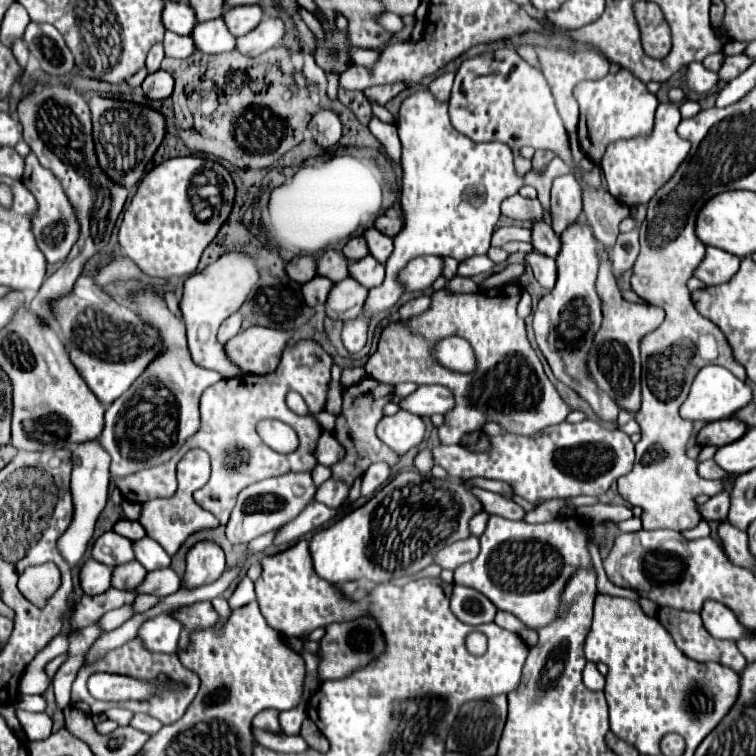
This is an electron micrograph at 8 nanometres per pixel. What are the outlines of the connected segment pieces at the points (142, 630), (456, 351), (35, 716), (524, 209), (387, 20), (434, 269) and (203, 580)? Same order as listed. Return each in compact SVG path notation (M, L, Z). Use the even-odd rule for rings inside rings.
M163 613L147 619L139 627L137 637L141 639L143 647L151 653L175 653L179 633L181 633L181 623Z
M449 337L435 345L435 357L441 365L453 369L453 371L473 371L475 369L475 357L471 351L471 345L465 339Z
M17 711L17 719L29 741L41 741L51 735L51 719L47 713L25 713Z
M517 193L501 203L501 213L519 221L537 221L543 217L543 207L537 199L525 199Z
M383 13L379 17L379 21L381 21L381 25L385 25L385 29L389 29L393 33L397 33L397 31L401 31L405 27L403 19L399 15L395 15L395 13Z
M435 255L415 257L399 271L399 281L405 291L423 291L441 275L441 269L443 261Z
M199 541L187 551L185 589L213 583L225 571L225 553L215 541Z

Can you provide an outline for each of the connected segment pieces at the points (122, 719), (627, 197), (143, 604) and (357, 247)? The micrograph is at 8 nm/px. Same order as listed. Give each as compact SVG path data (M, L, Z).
M119 707L107 709L107 711L105 711L105 715L107 715L107 719L117 721L119 725L129 725L129 721L131 721L131 717L133 717L133 713L131 713L131 711L127 711L127 709L119 709Z
M659 103L657 113L655 113L655 125L653 131L645 137L631 137L631 139L621 139L615 141L607 147L603 159L601 159L601 169L609 187L609 193L625 203L625 205L635 205L635 203L647 203L663 185L673 177L677 167L685 161L689 155L691 143L677 133L677 125L681 123L679 115L679 105L675 103Z
M141 595L141 597L137 597L135 601L133 601L133 613L137 615L137 613L145 613L145 611L149 611L153 605L157 605L159 603L159 599L157 597L153 597L153 595Z
M353 237L353 239L347 241L347 245L341 251L345 253L345 257L349 257L349 261L363 259L367 255L367 251L365 251L365 239L363 237Z

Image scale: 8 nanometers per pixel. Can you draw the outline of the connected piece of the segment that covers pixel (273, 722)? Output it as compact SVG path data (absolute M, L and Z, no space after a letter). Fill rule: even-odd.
M266 709L261 711L253 719L253 725L255 727L261 727L261 729L271 729L271 731L281 731L279 729L279 711L275 709Z

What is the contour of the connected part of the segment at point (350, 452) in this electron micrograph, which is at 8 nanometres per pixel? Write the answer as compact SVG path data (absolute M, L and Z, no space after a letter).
M363 379L359 385L351 385L343 391L343 409L337 417L337 431L335 431L335 437L341 441L341 445L345 445L347 449L347 455L343 461L339 461L337 465L333 465L333 479L343 479L345 483L353 485L355 477L363 475L365 469L371 465L371 463L377 463L377 461L385 461L389 463L391 467L395 467L395 459L399 463L399 455L395 455L375 433L375 427L377 423L381 421L383 413L383 405L391 399L393 395L393 385L385 385L385 383L379 383L377 379Z

